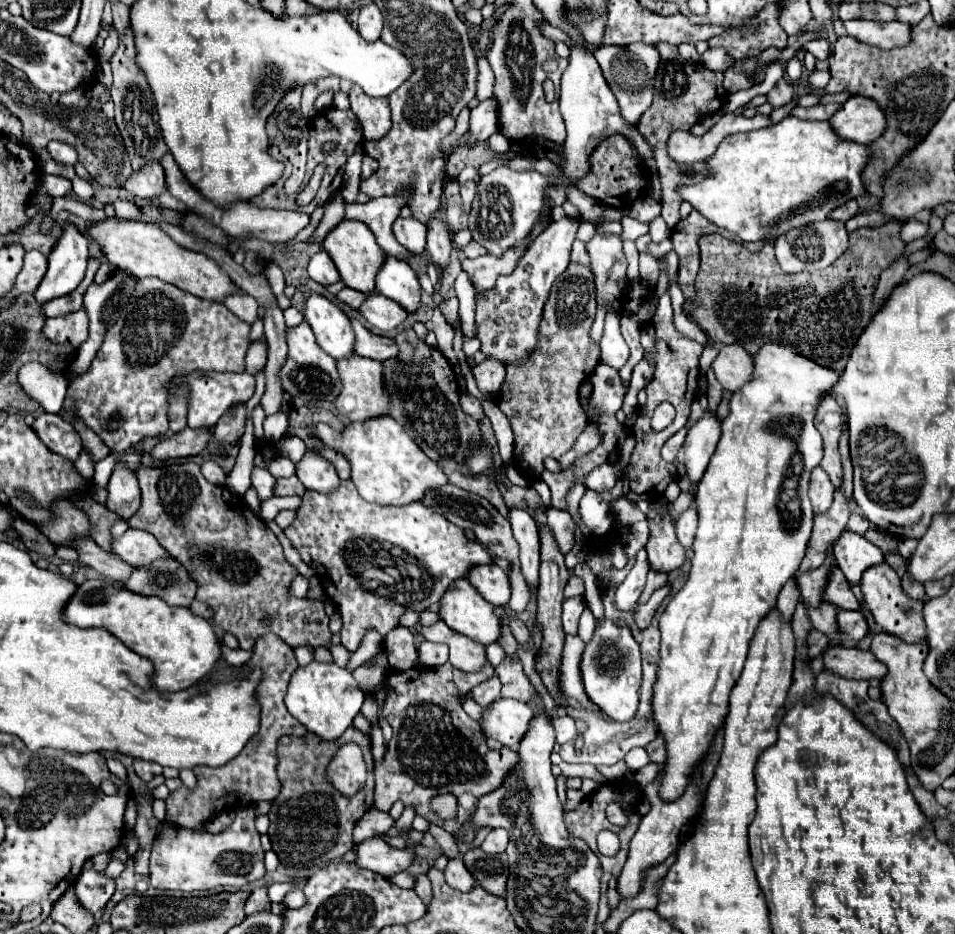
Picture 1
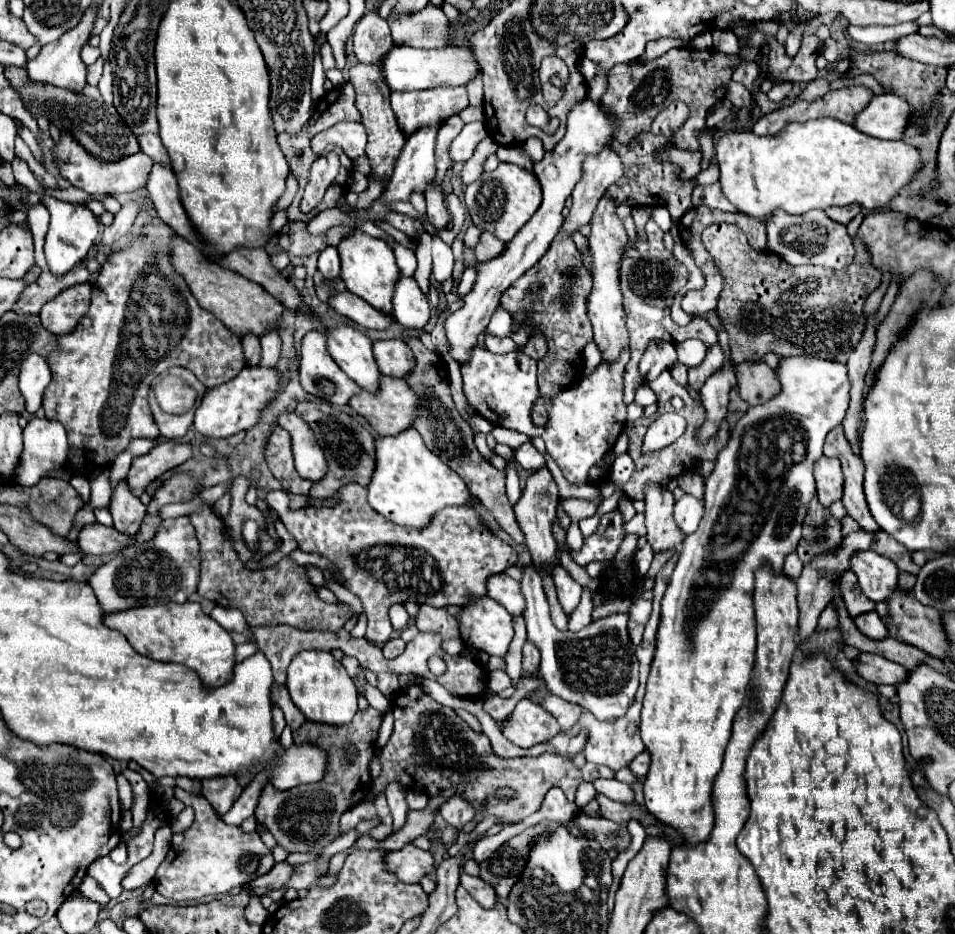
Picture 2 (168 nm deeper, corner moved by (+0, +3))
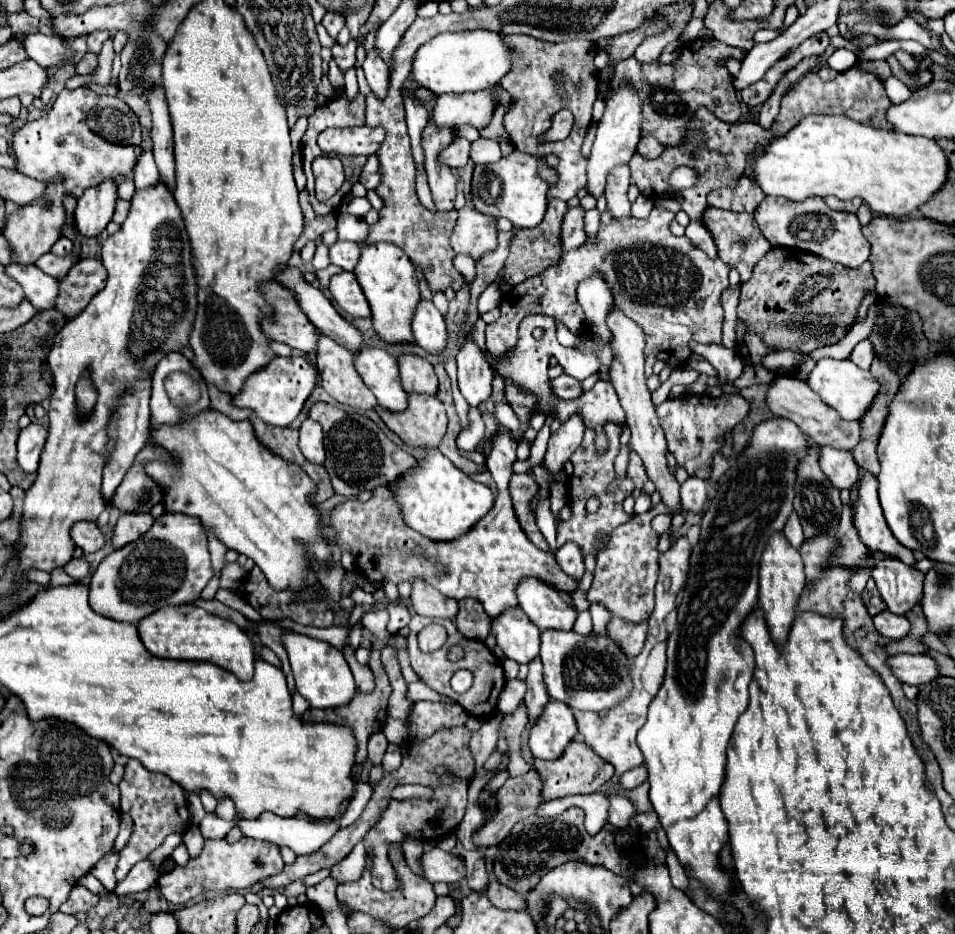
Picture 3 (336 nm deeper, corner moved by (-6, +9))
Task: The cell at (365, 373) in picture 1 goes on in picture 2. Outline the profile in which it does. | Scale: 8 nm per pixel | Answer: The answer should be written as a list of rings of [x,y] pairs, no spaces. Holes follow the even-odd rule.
[[[380,375],[380,383],[378,383],[376,393],[370,393],[370,391],[360,387],[360,391],[350,399],[348,405],[358,415],[368,419],[368,423],[372,425],[372,429],[378,435],[396,435],[396,433],[412,427],[412,421],[414,421],[414,415],[416,415],[416,401],[418,401],[418,397],[412,393],[412,389],[408,387],[408,383],[404,379],[394,379],[390,375]]]

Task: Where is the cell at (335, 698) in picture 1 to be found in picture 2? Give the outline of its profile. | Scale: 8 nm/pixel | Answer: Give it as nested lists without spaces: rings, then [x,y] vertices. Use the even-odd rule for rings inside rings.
[[[300,651],[288,667],[286,685],[294,705],[304,713],[308,721],[340,727],[350,723],[358,711],[356,685],[342,663],[336,661],[328,651]]]

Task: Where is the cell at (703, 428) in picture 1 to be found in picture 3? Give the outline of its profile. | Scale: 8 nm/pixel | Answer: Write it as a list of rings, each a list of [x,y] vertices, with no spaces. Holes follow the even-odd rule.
[[[696,345],[694,349],[718,371],[720,381],[734,381],[736,377],[740,377],[742,359],[734,349],[726,349],[724,345]]]

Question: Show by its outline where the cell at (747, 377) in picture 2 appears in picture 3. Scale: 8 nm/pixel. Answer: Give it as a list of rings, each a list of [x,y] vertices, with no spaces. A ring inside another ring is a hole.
[[[790,377],[776,379],[776,383],[768,391],[768,407],[774,415],[796,421],[796,425],[800,425],[800,429],[804,429],[804,433],[808,433],[808,437],[812,437],[816,445],[830,445],[834,449],[850,451],[860,441],[858,421],[844,421],[832,407],[824,405],[824,401],[820,401],[820,397],[816,397],[816,393],[812,393],[810,385],[804,381],[790,379]]]

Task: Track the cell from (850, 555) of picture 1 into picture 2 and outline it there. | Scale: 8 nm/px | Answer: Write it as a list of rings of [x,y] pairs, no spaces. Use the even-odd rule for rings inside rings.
[[[858,551],[858,555],[850,559],[850,571],[856,573],[862,593],[872,601],[886,601],[898,587],[898,567],[884,555]]]

